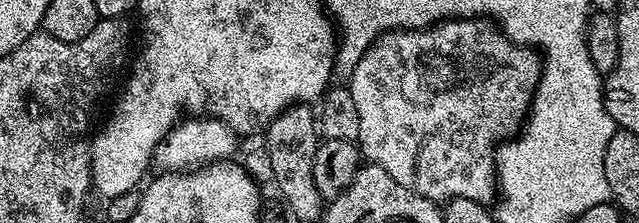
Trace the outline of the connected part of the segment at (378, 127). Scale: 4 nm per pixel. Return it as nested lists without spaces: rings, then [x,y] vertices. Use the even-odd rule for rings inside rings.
[[[484,17],[479,19],[450,19],[430,27],[421,27],[415,31],[403,29],[388,31],[369,45],[362,61],[358,61],[358,65],[350,73],[349,79],[352,80],[347,80],[346,83],[348,92],[354,97],[354,105],[358,108],[355,138],[358,140],[360,154],[369,164],[380,166],[390,173],[399,184],[412,188],[422,197],[432,199],[436,204],[443,205],[449,199],[457,199],[458,197],[478,201],[482,205],[491,204],[498,195],[496,149],[501,143],[513,138],[523,128],[536,94],[536,86],[540,83],[541,70],[542,55],[539,50],[521,47],[518,43],[510,42],[495,22]]]

